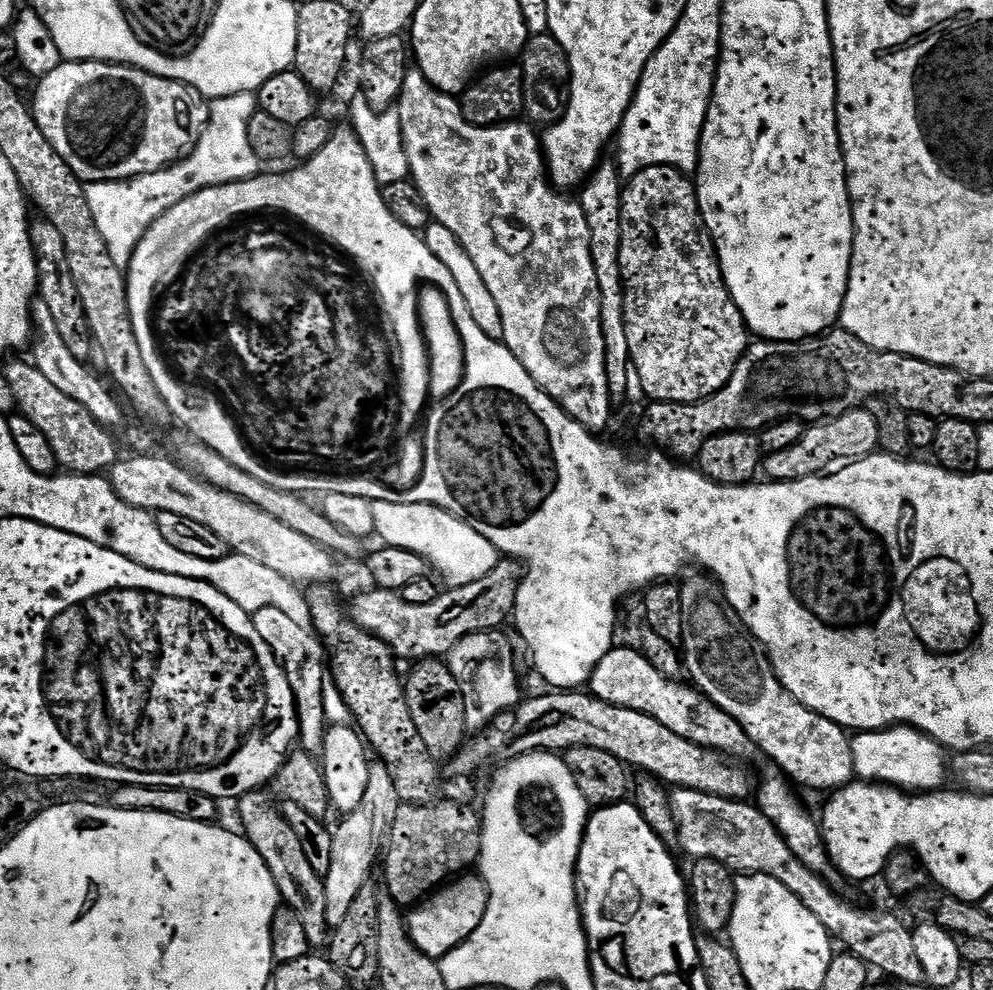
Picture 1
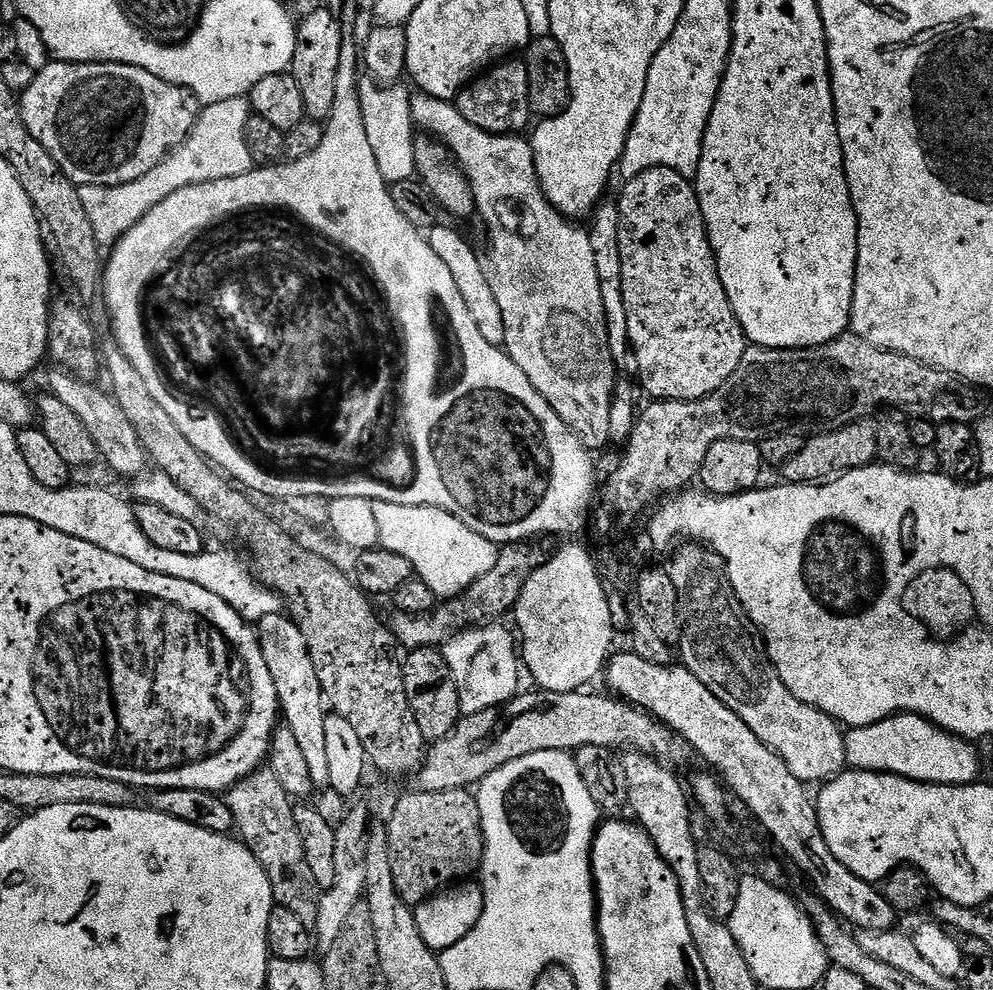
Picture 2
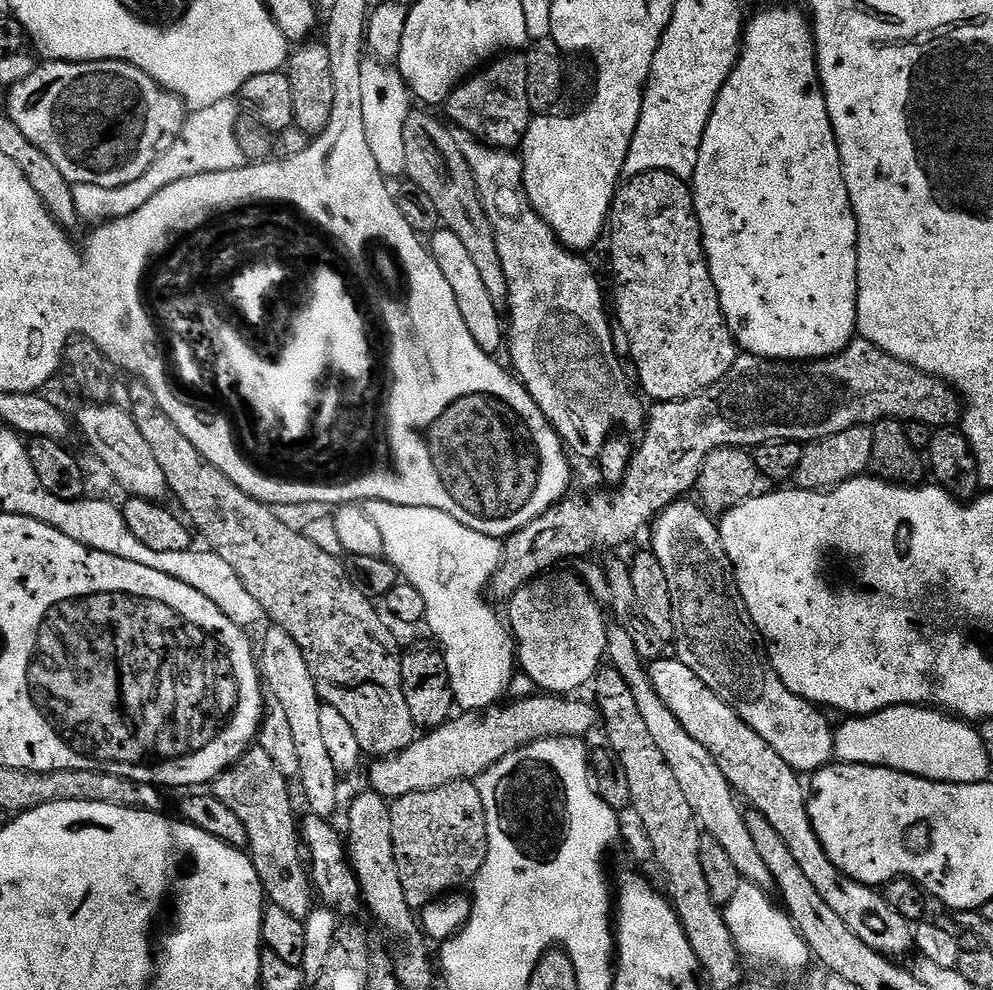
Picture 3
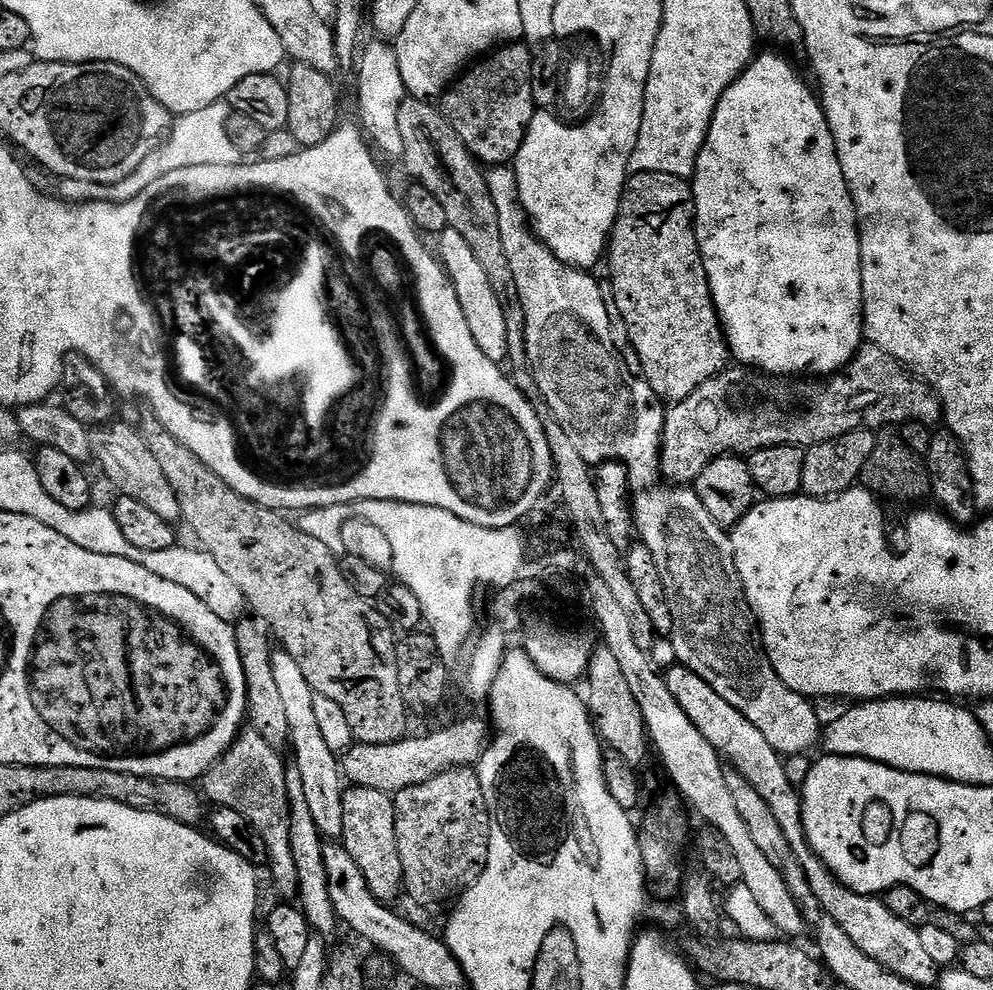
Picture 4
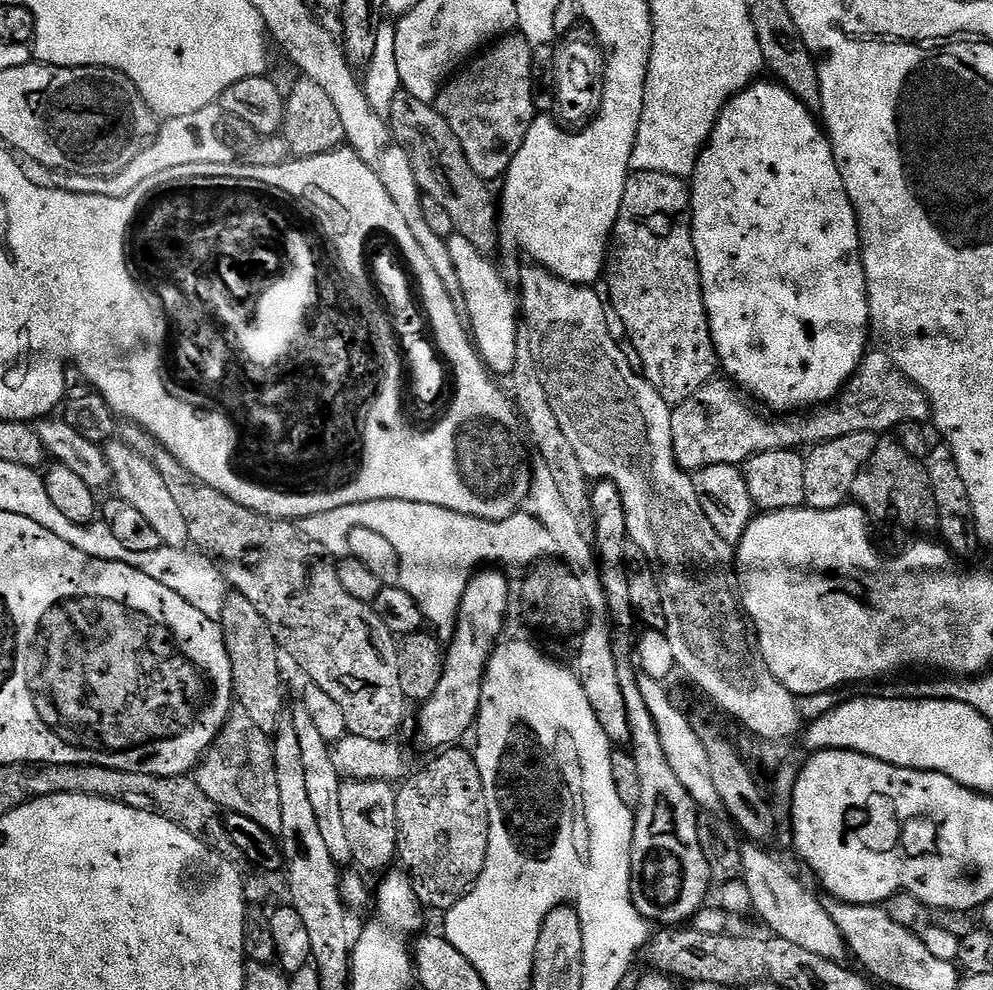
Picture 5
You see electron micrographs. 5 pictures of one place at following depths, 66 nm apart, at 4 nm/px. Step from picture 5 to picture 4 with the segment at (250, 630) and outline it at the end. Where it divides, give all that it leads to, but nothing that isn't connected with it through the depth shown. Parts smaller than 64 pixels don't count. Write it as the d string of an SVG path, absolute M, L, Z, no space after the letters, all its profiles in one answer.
M241 619L235 625L238 650L242 654L242 666L248 672L248 715L246 720L251 728L258 730L258 734L262 734L262 738L266 738L266 743L272 749L283 753L290 744L290 718L286 715L286 709L274 678L274 666L272 665L274 640L263 620L248 619Z

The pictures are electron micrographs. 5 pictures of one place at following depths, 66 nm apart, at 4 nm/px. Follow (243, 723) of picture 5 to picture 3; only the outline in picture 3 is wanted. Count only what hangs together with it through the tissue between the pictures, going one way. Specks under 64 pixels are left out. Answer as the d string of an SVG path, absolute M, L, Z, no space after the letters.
M253 746L237 764L229 766L217 780L212 781L210 792L218 798L218 802L230 806L230 810L238 814L242 826L246 826L247 849L250 851L252 864L258 870L258 878L264 887L267 903L282 906L282 910L294 914L294 918L305 921L314 907L314 889L306 856L302 851L302 832L298 827L298 816L296 820L296 812L292 809L292 796L288 793L288 788L290 788L289 780L282 774L282 770L278 770L278 766L274 766L274 761L266 754L266 750Z

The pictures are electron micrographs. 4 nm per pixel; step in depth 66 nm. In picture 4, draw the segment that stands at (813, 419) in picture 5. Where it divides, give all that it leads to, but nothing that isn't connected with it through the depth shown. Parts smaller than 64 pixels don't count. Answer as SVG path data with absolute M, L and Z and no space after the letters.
M865 343L847 366L833 372L823 382L808 378L800 383L804 382L805 384L797 386L795 392L788 385L791 383L787 379L769 376L747 366L729 366L710 378L710 382L694 390L690 398L675 401L664 414L664 433L660 443L660 470L663 479L672 486L692 486L695 485L698 474L702 474L702 470L706 470L706 466L710 466L710 462L714 462L719 456L751 454L770 446L787 444L807 450L822 442L842 438L842 434L884 430L889 426L908 424L912 420L936 426L942 420L942 401L936 395L936 390L915 372L908 371L903 364L886 354L886 350L882 350L877 344Z

